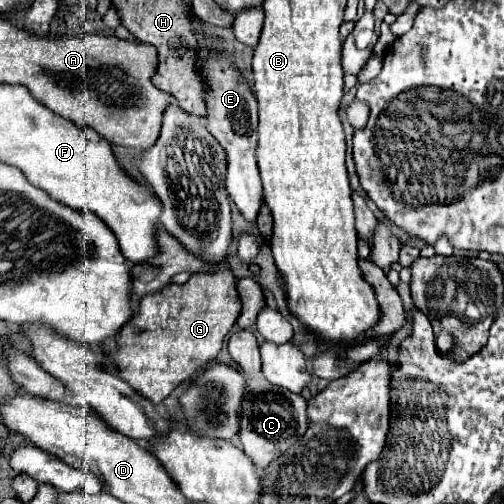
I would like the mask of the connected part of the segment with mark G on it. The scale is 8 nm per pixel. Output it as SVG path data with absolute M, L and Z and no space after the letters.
M222 267L214 273L194 273L184 285L170 283L162 291L144 295L138 301L132 321L122 327L114 341L106 343L106 363L112 363L118 377L128 381L140 395L160 403L182 381L194 375L198 367L216 359L240 311L242 301L238 301L232 269Z

